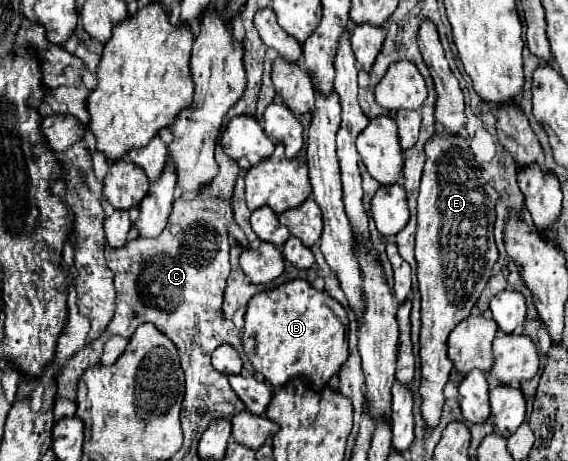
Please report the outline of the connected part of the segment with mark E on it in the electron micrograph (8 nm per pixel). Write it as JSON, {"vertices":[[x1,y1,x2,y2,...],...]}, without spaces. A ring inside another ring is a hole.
{"vertices":[[424,19,418,31,418,47,424,63,434,79,438,93,436,121,444,125,448,133,434,133,426,145,426,163,418,195,418,227,416,227,416,261,418,261,418,285,422,293,422,331,420,331,420,357,422,357,422,417,432,429,440,421,444,395,442,389,450,377,452,361,448,359,448,335,450,331,470,315,478,303,482,289,486,287,492,267,498,259,494,241,496,221,496,189,482,177,482,167,476,163,468,137,458,133,466,123,464,95,458,79,452,75,444,49,438,37,436,25]]}

